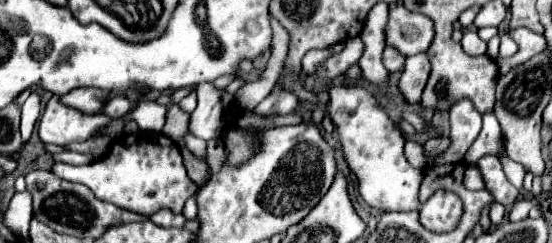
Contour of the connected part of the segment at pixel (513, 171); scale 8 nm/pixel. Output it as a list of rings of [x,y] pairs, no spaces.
[[[503,152],[499,158],[505,175],[509,178],[509,182],[517,188],[517,190],[521,190],[523,188],[523,176],[525,176],[525,168],[521,166],[521,164],[517,164],[517,162],[512,161],[506,154]]]

